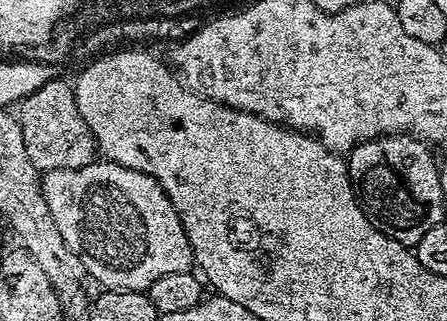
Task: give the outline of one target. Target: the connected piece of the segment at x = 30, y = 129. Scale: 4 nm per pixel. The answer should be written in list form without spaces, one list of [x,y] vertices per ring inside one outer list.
[[[64,80],[44,83],[23,98],[16,109],[18,122],[24,131],[24,147],[28,151],[28,159],[32,159],[32,163],[43,174],[88,167],[99,156],[95,135],[88,123],[84,123],[84,115],[80,115],[74,85]]]

